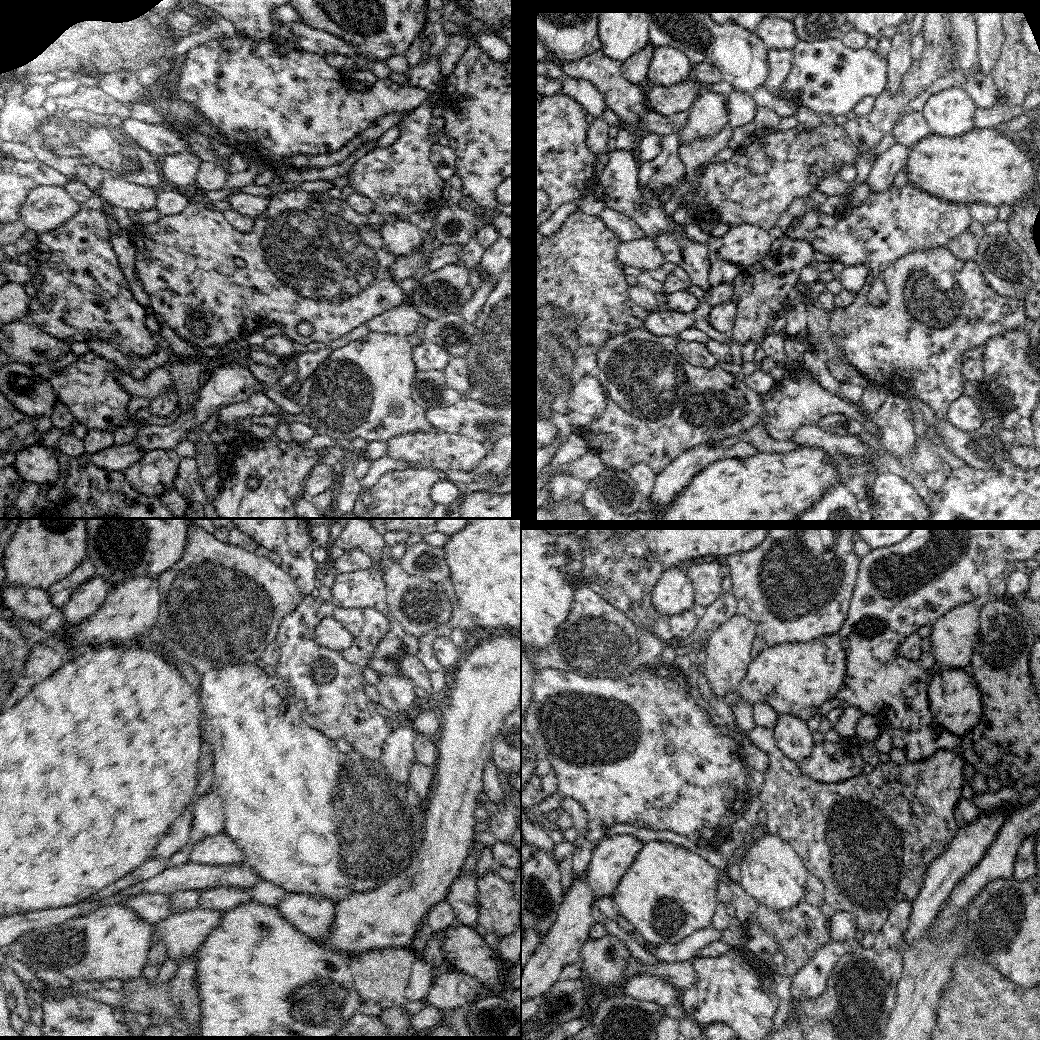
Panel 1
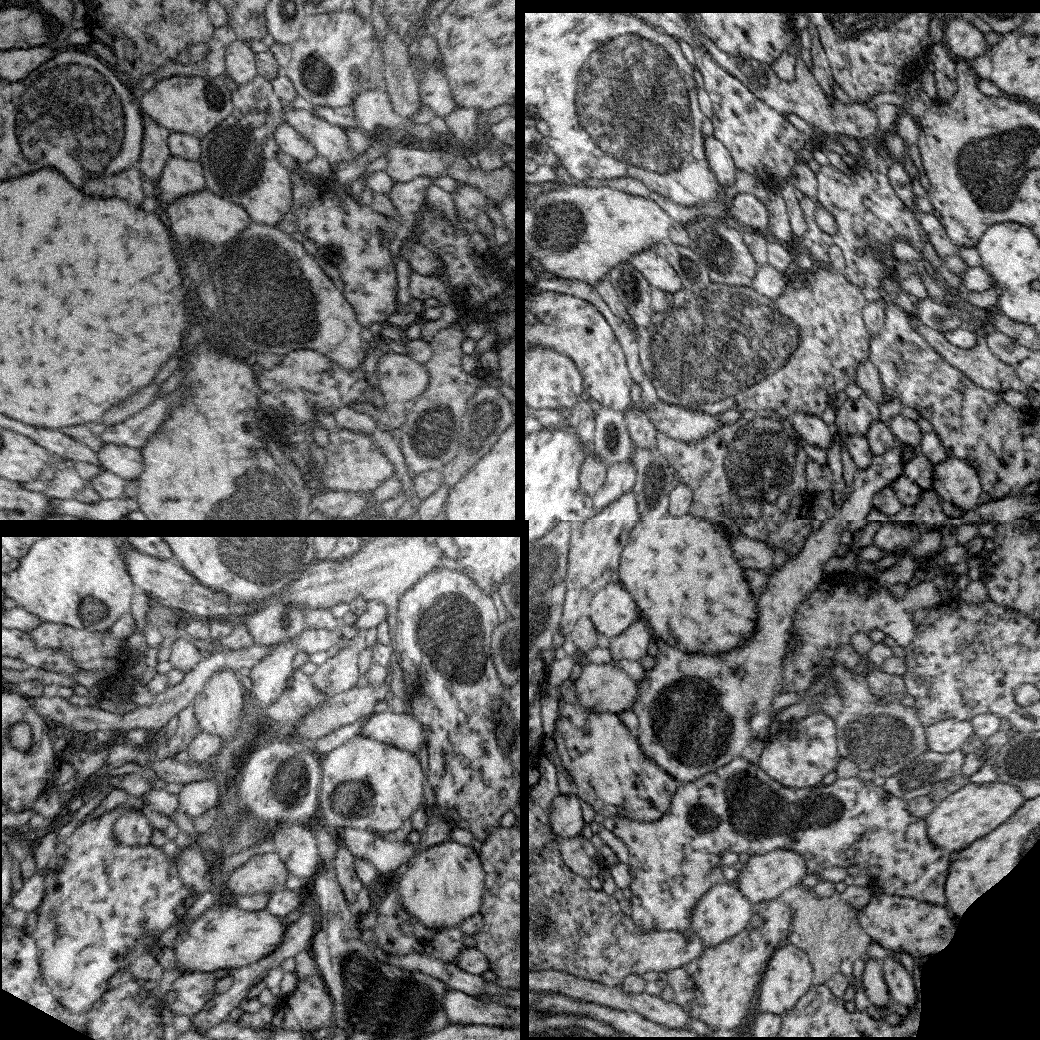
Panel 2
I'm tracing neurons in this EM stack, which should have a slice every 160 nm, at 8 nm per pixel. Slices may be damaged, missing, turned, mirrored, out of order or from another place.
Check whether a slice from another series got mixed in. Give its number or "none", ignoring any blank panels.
none

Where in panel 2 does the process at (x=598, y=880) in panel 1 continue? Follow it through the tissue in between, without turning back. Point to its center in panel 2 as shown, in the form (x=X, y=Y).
(x=402, y=731)

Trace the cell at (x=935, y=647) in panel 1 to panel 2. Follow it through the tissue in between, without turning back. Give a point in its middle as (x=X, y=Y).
(x=764, y=878)

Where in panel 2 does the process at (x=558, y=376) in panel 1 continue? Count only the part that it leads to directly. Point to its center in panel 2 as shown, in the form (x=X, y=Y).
(x=740, y=348)

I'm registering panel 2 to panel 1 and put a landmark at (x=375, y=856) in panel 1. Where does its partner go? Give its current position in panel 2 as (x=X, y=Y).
(x=230, y=559)

